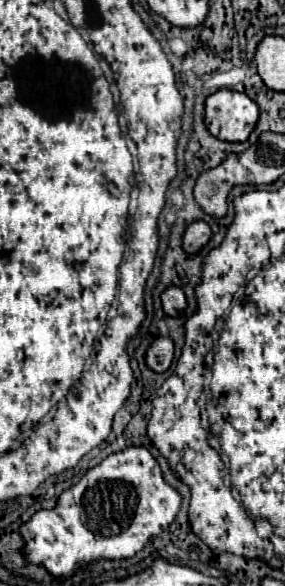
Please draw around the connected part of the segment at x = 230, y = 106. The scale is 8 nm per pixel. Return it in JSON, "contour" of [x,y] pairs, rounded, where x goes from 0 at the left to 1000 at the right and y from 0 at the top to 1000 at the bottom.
{"contour":[[[765,154],[723,167],[723,218],[786,242],[863,242],[905,195],[905,177],[821,154]]]}

